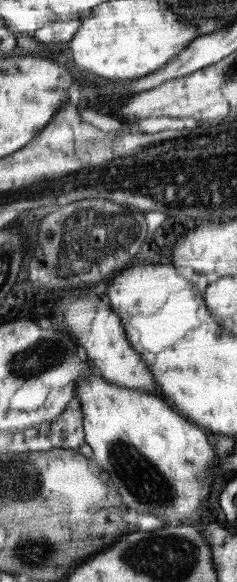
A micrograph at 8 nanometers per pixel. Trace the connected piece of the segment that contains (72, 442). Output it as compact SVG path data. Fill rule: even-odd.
M74 398L65 412L50 424L46 434L42 434L42 425L38 426L38 440L42 442L42 448L48 450L56 446L56 449L79 449L85 443L83 416L80 400ZM62 434L64 440L60 437Z

